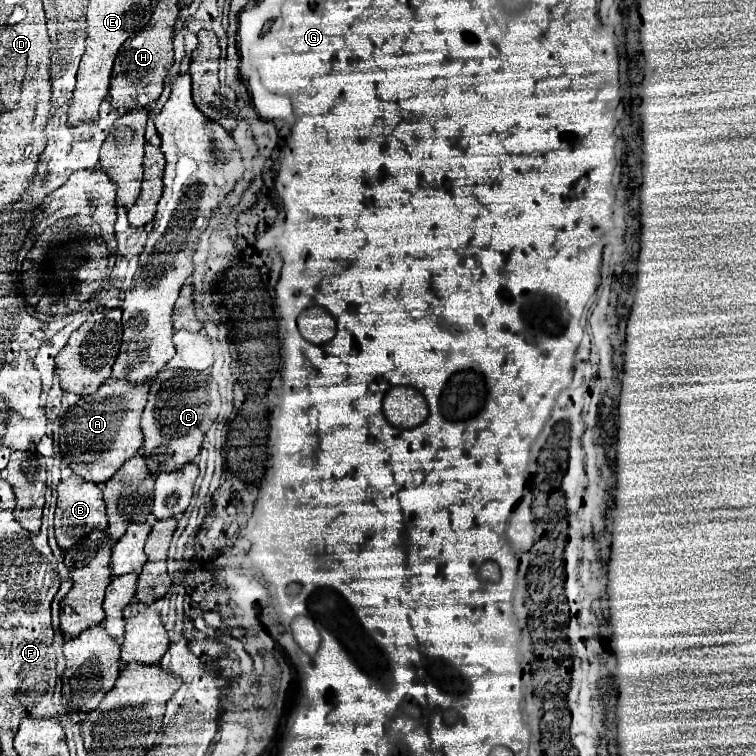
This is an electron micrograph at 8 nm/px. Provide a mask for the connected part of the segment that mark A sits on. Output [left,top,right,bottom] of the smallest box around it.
[60,380,150,482]

